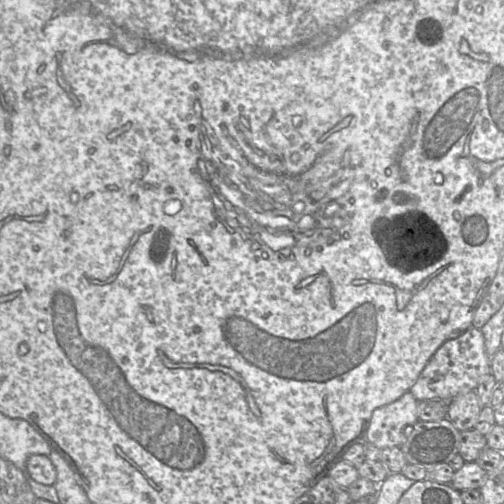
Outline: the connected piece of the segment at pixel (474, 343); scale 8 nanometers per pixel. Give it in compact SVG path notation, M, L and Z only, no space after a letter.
M470 327L437 349L409 391L417 401L428 399L450 401L458 395L475 390L482 377L490 373L490 357L485 349L484 336L480 329Z

